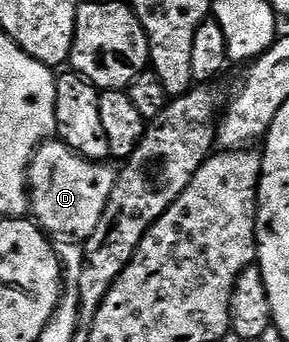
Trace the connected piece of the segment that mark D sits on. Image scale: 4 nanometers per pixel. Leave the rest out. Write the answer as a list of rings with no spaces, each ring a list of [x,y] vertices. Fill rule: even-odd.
[[[48,140],[42,146],[35,149],[35,155],[31,157],[31,167],[27,169],[27,189],[29,191],[29,214],[37,223],[40,230],[48,235],[56,236],[63,240],[85,240],[89,236],[93,236],[93,228],[97,228],[97,224],[101,224],[101,212],[105,212],[105,204],[109,204],[109,196],[113,192],[113,184],[115,183],[116,167],[111,167],[107,162],[90,162],[88,158],[82,158],[77,152],[73,152],[64,142],[58,140]]]

